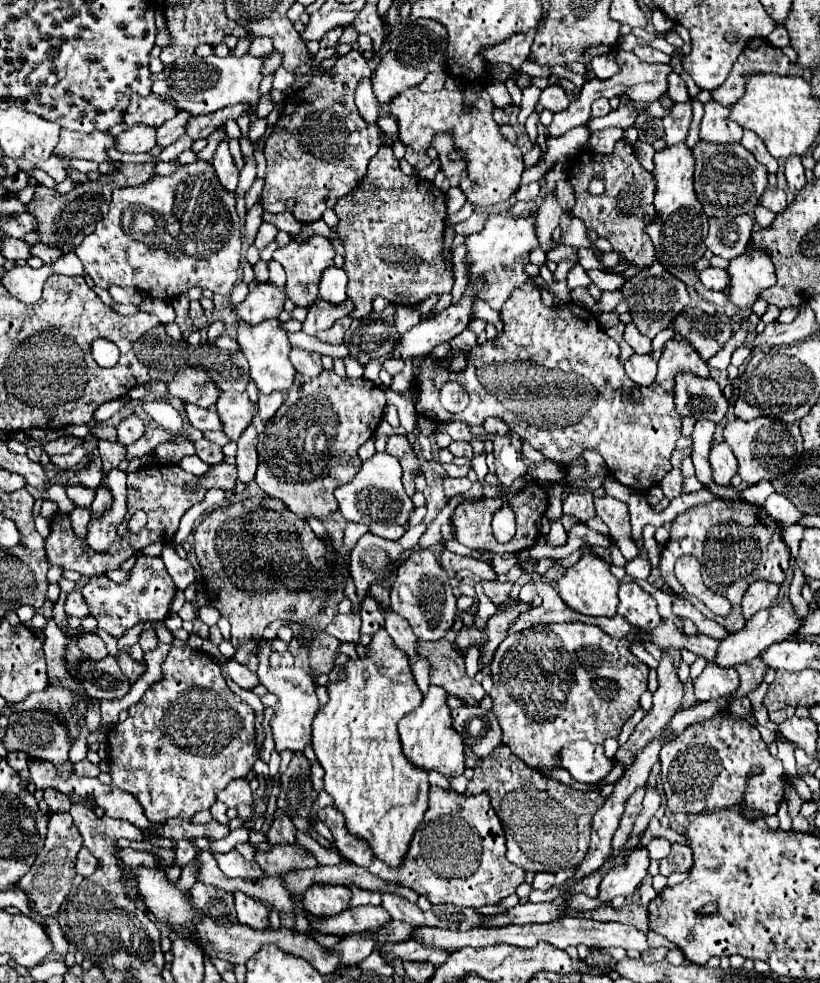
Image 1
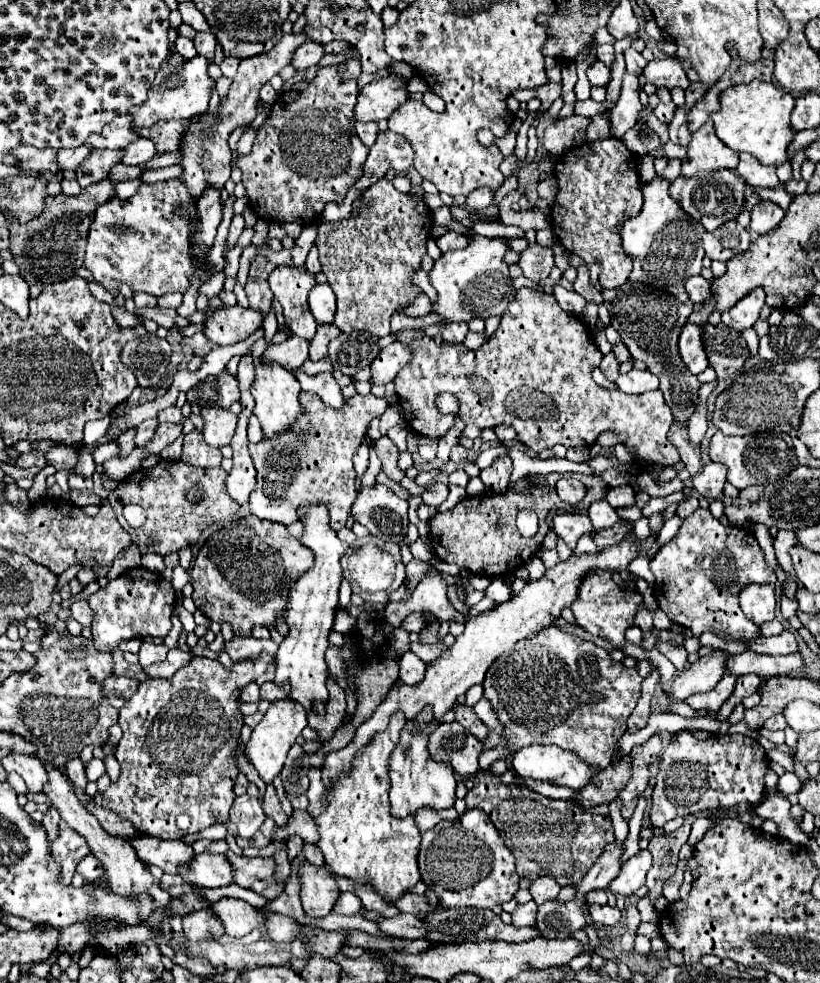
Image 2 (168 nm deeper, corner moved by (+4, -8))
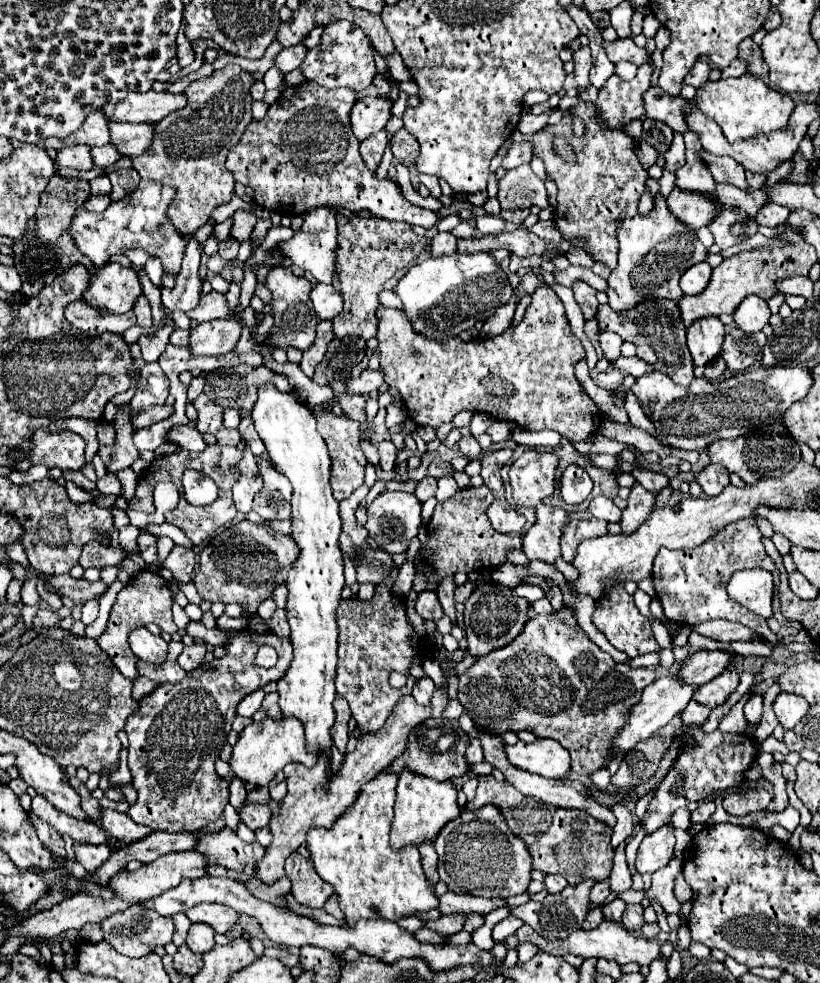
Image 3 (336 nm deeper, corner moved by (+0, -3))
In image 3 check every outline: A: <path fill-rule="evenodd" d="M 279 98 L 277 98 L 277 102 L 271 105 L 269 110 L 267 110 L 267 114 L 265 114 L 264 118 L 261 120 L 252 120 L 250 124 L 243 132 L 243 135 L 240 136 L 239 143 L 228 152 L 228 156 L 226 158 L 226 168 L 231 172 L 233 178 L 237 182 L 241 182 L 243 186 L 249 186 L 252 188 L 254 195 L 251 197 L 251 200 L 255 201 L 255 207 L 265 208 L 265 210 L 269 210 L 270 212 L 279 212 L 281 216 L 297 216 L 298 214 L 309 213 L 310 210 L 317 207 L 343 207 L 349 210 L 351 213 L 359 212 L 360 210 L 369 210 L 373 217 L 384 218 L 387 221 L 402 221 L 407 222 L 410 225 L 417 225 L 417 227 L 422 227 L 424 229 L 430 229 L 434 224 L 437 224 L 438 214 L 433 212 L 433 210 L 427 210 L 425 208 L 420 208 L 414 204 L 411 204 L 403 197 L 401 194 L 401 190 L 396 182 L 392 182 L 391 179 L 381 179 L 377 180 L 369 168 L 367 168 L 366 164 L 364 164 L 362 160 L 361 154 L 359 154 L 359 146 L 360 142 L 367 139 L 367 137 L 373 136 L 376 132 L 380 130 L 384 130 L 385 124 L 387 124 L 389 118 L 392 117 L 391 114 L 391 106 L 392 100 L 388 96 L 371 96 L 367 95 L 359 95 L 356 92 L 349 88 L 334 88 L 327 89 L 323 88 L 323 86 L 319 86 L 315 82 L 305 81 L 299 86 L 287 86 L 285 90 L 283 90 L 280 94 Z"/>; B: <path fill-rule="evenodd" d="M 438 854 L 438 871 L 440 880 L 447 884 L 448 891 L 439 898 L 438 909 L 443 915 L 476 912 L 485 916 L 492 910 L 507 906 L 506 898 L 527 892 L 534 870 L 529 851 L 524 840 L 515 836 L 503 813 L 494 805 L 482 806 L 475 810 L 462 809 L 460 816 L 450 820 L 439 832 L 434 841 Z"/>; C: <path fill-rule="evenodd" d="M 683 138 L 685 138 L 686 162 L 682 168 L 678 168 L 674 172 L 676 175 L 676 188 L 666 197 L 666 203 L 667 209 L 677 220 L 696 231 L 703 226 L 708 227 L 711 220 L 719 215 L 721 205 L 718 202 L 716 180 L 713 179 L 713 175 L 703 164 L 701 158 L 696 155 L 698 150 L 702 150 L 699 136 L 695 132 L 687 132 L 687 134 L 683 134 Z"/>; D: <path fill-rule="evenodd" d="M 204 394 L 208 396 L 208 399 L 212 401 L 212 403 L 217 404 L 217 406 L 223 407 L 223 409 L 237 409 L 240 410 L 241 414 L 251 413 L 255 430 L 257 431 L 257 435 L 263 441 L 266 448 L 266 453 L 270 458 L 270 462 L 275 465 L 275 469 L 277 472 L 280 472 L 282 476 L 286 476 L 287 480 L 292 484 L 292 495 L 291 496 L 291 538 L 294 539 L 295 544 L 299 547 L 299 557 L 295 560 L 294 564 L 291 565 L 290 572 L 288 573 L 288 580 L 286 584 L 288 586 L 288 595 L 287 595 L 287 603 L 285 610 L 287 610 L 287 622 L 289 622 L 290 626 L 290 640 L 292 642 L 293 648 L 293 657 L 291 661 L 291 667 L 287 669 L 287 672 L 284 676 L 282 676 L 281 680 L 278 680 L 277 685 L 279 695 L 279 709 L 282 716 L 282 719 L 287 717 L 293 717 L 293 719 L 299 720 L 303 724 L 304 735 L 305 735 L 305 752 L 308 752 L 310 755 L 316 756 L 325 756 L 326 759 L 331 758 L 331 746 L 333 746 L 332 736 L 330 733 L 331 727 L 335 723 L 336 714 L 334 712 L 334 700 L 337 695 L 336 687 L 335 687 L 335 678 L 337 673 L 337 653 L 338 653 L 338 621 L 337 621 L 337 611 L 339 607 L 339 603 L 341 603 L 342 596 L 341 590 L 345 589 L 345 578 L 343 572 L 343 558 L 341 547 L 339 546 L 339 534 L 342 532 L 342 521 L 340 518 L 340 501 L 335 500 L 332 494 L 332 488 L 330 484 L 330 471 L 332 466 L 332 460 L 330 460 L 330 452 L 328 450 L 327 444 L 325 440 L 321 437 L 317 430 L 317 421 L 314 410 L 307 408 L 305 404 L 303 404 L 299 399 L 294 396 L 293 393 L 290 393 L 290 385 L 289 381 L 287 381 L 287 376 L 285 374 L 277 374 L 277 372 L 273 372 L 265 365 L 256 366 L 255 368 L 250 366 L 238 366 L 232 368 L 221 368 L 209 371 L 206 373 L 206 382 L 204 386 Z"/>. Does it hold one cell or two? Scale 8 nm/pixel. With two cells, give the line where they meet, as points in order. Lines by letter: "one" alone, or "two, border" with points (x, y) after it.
A: two, border (357, 95), (349, 114), (352, 133), (359, 142)
B: two, border (448, 891), (476, 895), (504, 899)
C: two, border (676, 187), (705, 195), (717, 202)
D: two, border (289, 391), (280, 391), (270, 384), (262, 385), (257, 390), (257, 398), (251, 412)

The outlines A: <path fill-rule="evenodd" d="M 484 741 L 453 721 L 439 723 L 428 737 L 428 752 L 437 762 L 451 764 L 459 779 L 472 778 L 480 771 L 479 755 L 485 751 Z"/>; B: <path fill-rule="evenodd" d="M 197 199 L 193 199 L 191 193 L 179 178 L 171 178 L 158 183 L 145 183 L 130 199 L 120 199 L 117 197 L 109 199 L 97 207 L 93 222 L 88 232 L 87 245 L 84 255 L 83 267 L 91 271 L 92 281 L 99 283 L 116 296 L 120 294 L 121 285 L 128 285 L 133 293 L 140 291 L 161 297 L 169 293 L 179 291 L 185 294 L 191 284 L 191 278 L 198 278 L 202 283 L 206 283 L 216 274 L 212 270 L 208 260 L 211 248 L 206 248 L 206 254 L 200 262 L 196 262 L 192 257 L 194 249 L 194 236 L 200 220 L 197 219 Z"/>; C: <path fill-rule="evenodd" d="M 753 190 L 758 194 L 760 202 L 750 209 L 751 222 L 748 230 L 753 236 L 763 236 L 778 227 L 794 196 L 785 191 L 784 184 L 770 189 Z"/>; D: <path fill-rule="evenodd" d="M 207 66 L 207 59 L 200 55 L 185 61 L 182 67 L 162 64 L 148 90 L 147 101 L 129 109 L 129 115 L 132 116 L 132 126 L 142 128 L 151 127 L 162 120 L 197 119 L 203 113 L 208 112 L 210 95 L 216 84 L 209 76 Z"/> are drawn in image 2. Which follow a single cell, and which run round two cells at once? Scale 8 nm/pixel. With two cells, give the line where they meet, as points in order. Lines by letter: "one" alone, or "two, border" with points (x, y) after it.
A: one
B: one
C: two, border (760, 202), (762, 200), (772, 200), (785, 210)
D: one

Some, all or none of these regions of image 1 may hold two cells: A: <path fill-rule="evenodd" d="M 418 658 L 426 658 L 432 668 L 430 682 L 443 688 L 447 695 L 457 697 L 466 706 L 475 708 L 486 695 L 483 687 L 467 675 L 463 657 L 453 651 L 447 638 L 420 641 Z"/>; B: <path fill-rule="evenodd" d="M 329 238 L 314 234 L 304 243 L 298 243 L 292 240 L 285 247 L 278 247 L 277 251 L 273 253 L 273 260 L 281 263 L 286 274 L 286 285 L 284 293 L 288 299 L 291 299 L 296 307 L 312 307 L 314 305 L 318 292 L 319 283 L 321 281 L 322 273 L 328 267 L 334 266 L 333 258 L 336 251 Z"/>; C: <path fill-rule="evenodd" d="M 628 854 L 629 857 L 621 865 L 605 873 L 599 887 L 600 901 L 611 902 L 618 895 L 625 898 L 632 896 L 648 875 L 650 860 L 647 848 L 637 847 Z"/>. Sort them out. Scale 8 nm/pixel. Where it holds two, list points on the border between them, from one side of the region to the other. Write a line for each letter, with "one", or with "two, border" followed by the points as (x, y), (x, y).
A: one
B: one
C: one

